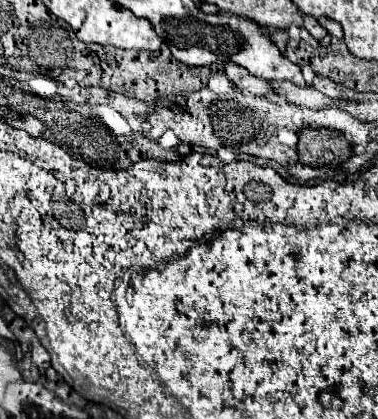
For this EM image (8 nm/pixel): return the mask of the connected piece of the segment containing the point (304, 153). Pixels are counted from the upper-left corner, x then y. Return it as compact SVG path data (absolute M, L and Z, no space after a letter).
M305 128L297 144L297 154L303 164L311 167L329 166L335 162L337 168L353 156L353 148L345 134L329 128Z

